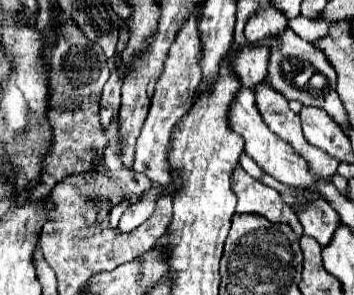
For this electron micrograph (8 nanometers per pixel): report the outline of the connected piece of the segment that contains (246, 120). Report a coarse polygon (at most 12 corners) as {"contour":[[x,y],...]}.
{"contour":[[241,87],[227,113],[245,153],[293,187],[317,183],[309,163],[257,113],[253,89]]}

